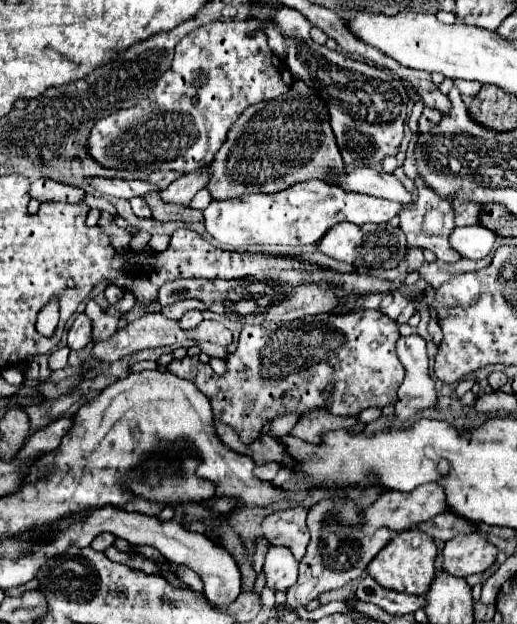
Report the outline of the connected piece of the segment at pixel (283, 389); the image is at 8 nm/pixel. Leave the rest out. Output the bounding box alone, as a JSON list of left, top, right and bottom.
[168,309,404,445]

